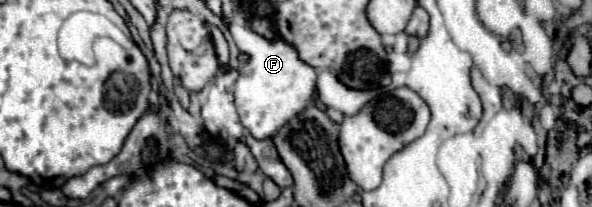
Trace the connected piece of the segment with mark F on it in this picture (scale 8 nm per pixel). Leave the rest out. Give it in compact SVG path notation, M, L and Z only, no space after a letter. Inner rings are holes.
M230 22L228 30L238 50L250 56L250 62L240 66L240 76L234 84L234 98L242 126L258 140L272 138L284 124L312 106L316 72L308 64L302 64L302 60L298 60L298 52L294 52L294 48L284 40L270 42L240 22Z

